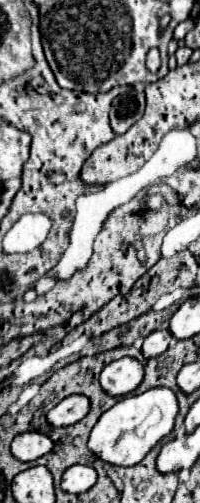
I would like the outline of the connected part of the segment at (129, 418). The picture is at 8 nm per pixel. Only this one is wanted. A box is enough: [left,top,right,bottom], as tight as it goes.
[89,388,179,466]

